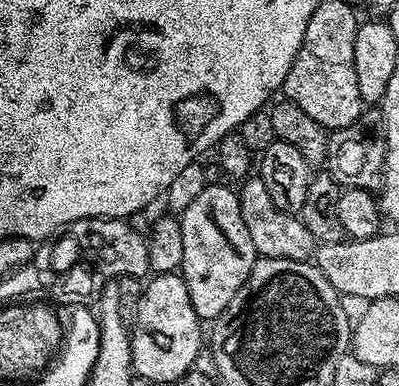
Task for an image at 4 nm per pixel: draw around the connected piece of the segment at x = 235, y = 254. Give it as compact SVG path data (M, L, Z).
M206 186L204 191L190 202L189 207L181 212L179 219L181 241L185 245L181 274L187 286L189 301L193 301L193 309L201 321L213 321L225 309L225 305L233 301L237 289L245 285L257 258L253 237L249 237L249 229L245 229L245 217L241 217L238 194L225 186Z

